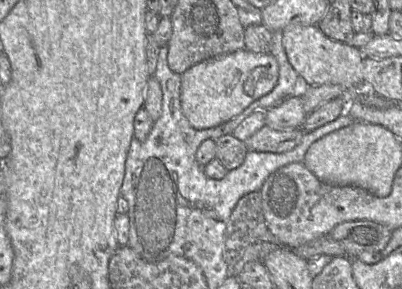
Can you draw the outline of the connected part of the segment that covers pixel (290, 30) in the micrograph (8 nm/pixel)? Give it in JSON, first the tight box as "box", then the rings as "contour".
{"box":[282,25,364,88],"contour":[[[288,25],[282,30],[288,62],[306,85],[335,84],[346,88],[364,86],[361,49],[327,37],[317,25]]]}

